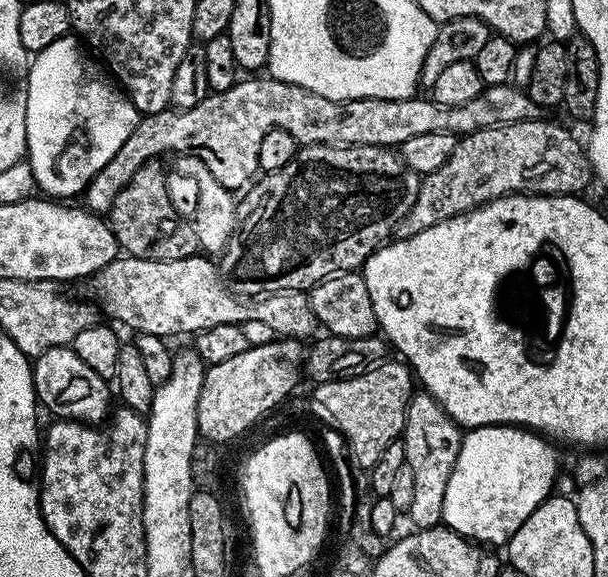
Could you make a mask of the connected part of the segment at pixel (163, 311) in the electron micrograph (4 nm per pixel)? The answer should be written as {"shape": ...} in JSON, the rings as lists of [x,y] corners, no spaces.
{"shape":[[[119,255],[112,263],[108,263],[99,273],[89,278],[88,285],[94,288],[94,297],[106,308],[106,313],[119,326],[127,325],[135,334],[147,333],[173,339],[177,333],[197,335],[203,329],[216,327],[220,323],[243,325],[248,319],[264,319],[268,327],[272,327],[275,335],[282,339],[307,339],[315,336],[316,322],[310,306],[310,298],[305,292],[284,289],[281,293],[267,293],[261,299],[235,295],[228,288],[217,264],[210,262],[206,255],[195,255],[188,259],[172,259],[171,261],[153,261],[129,255]]]}

